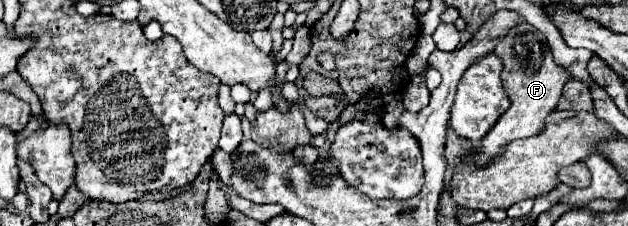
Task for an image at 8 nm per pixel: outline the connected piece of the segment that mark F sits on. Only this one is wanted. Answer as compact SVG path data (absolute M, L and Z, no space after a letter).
M520 22L508 30L506 36L496 44L496 56L502 58L502 84L510 98L510 108L500 116L500 120L490 128L488 136L478 140L476 146L476 164L488 164L490 158L502 152L502 146L516 138L528 138L538 134L544 128L544 118L550 110L556 108L564 84L570 80L570 70L556 64L550 52L550 46L540 30L528 22Z

